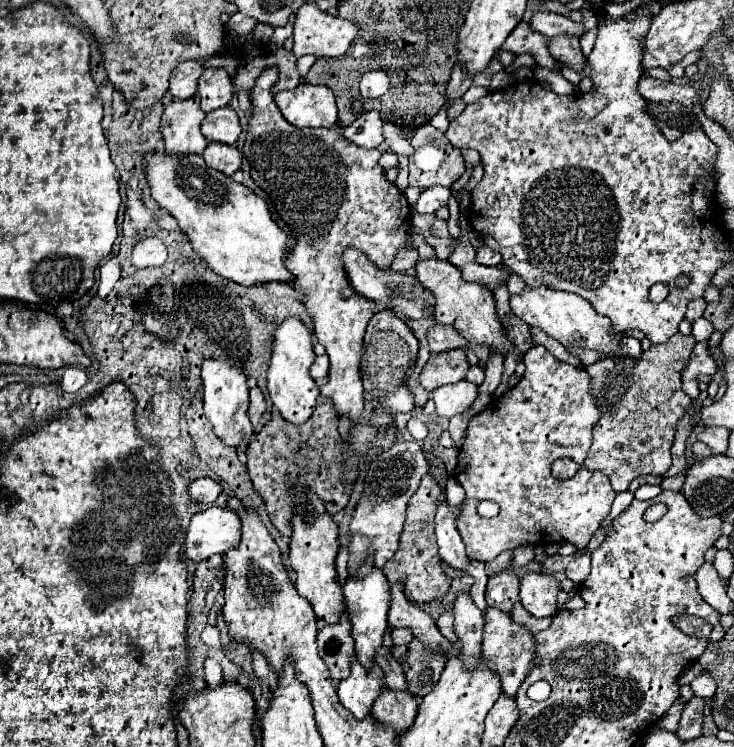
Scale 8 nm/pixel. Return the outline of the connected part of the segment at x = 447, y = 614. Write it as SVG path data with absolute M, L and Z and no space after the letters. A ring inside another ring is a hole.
M444 611L444 613L440 615L440 619L436 621L436 625L438 625L440 633L442 633L450 643L456 643L456 633L454 633L454 615L452 615L452 611Z

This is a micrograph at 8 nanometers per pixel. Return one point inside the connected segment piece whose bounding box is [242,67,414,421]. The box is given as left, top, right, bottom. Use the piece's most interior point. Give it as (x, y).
(332, 195)

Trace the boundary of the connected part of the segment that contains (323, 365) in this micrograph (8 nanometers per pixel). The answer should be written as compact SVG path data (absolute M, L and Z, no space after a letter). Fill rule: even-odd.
M322 355L322 357L316 357L312 369L310 369L310 375L318 381L318 379L324 379L328 375L328 357Z

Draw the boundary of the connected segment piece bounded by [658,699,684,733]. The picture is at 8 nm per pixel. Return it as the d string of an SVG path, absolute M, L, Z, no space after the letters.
M678 699L672 707L670 707L670 711L658 721L658 727L660 729L664 729L664 731L678 731L678 723L680 723L680 713L682 713L682 709L684 709L684 703Z

